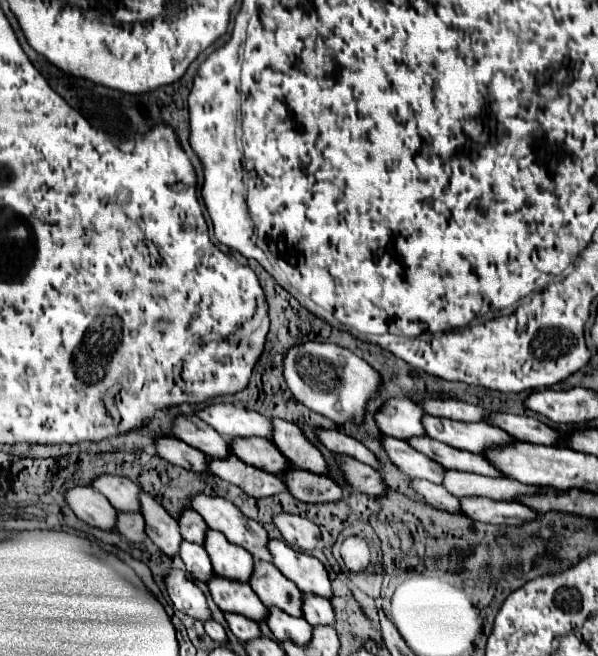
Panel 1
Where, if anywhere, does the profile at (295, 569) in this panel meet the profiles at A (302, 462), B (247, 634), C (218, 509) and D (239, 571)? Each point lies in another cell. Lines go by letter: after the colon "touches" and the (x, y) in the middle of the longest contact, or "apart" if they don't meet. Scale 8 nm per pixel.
A: apart
B: apart
C: touches (269, 550)
D: apart

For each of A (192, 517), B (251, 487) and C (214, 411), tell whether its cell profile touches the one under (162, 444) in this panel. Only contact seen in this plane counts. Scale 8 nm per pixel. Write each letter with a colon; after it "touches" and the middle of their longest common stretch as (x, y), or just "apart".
A: apart
B: touches (207, 465)
C: apart

